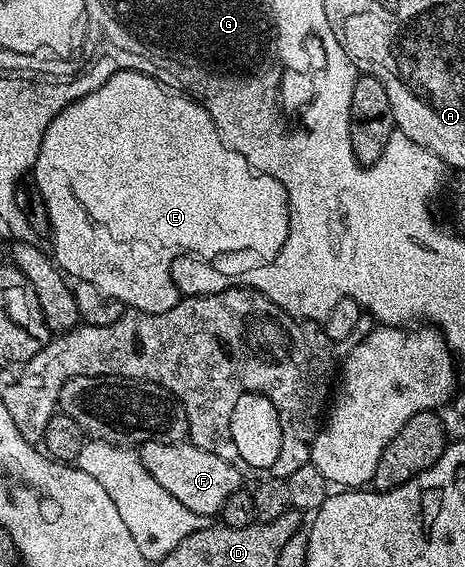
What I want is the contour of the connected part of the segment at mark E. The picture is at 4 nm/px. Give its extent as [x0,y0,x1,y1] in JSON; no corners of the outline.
[31,69,289,313]

